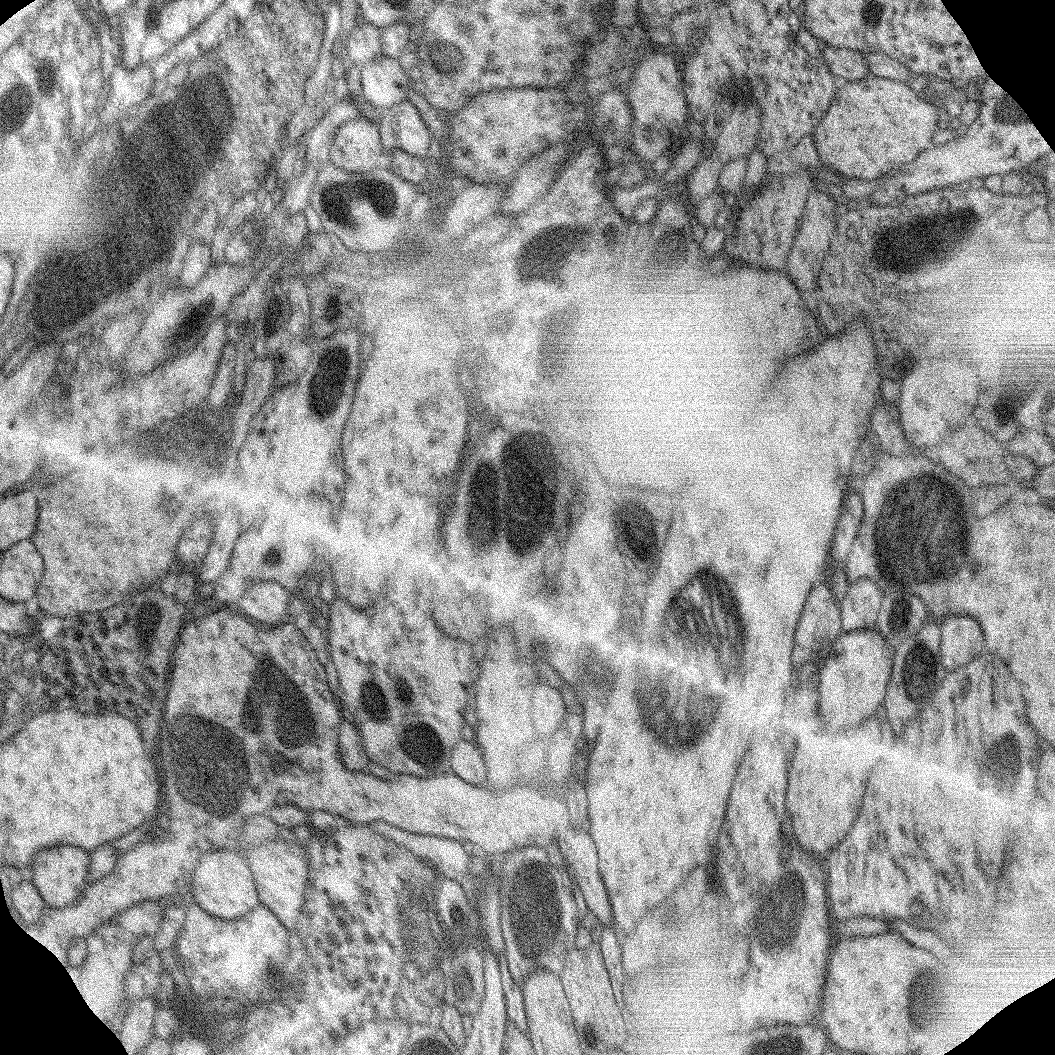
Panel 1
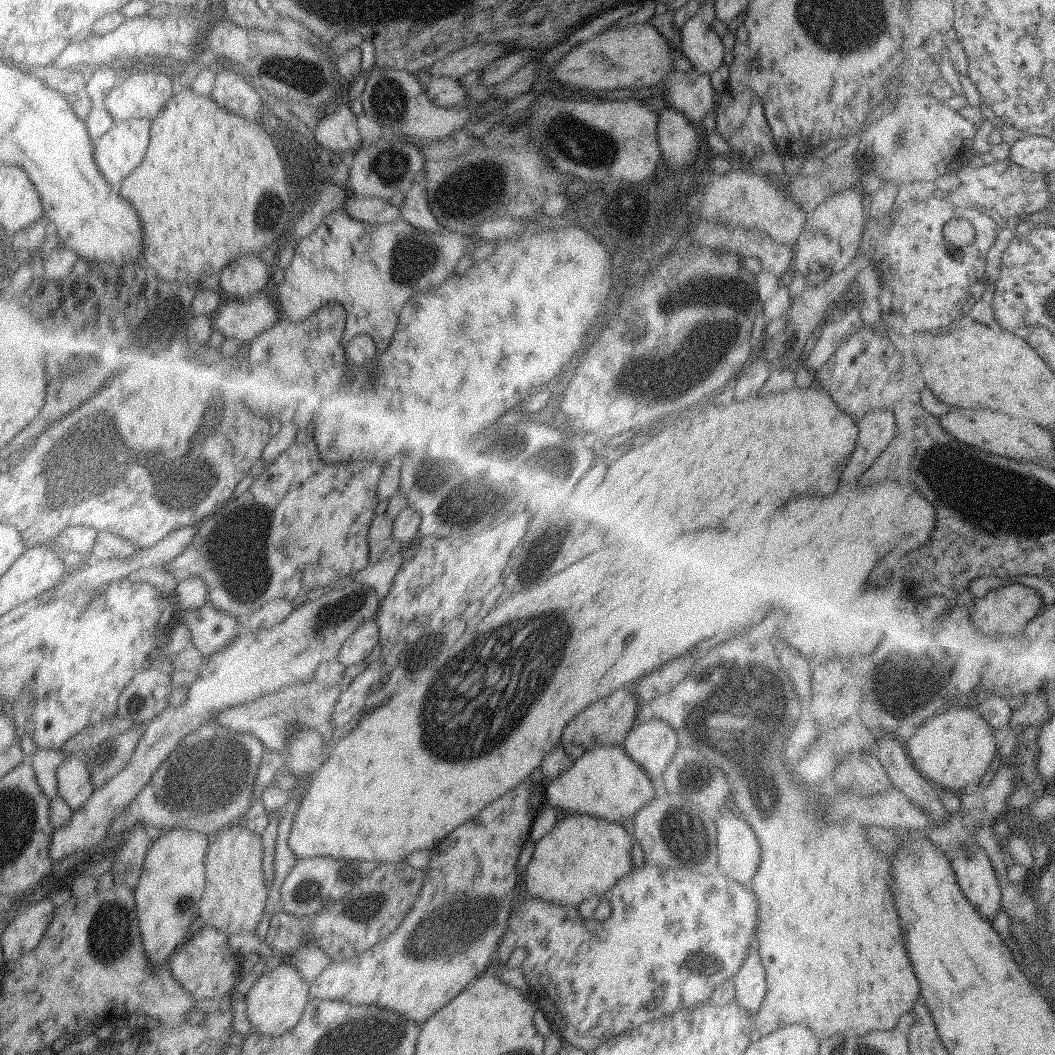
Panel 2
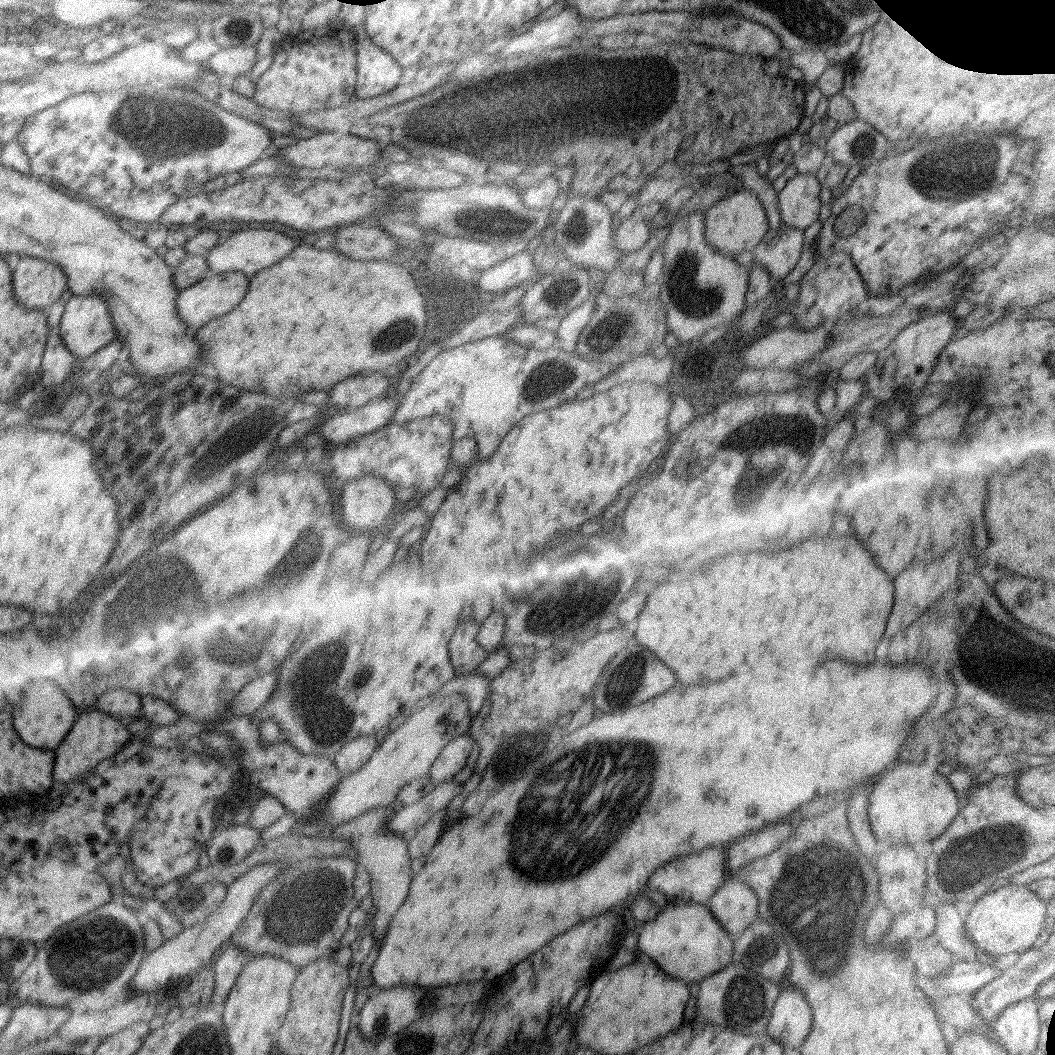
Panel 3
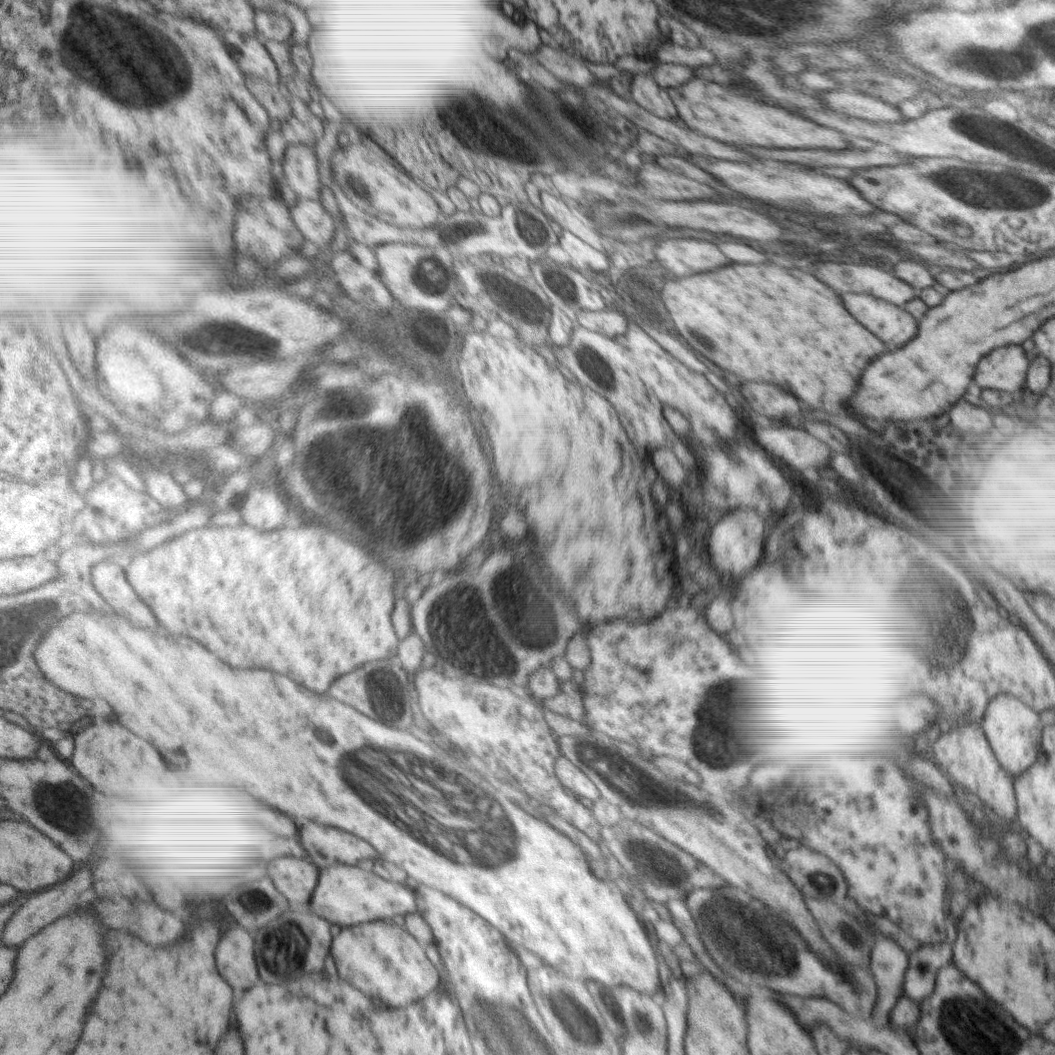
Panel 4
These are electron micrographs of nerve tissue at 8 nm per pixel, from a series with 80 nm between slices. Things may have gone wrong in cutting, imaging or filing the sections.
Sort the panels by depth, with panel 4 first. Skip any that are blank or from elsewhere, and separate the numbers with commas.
4, 2, 3, 1

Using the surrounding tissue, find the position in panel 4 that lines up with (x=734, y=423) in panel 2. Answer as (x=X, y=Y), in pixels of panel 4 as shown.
(x=279, y=563)

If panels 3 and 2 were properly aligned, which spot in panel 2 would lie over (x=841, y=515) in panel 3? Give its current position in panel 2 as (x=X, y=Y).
(x=803, y=377)

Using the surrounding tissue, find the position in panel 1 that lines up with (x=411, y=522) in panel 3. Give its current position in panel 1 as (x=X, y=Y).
(x=312, y=589)

